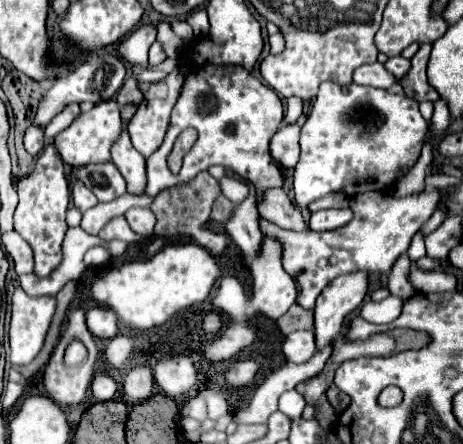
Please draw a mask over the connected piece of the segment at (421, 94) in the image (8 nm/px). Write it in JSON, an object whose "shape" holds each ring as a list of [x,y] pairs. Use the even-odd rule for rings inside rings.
{"shape":[[[422,45],[418,49],[418,53],[410,59],[412,67],[408,71],[408,75],[400,81],[400,87],[404,91],[404,95],[408,95],[410,99],[416,99],[418,103],[422,101],[436,101],[438,99],[438,93],[432,91],[432,87],[428,85],[428,79],[426,79],[426,63],[428,63],[428,57],[430,57],[430,45]]]}

